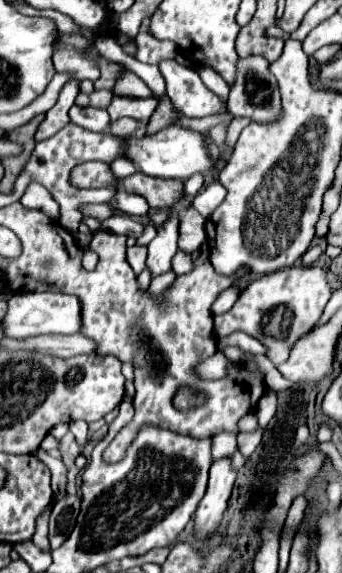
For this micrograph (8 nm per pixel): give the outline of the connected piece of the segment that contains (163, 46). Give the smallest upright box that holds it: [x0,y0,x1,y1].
[137,20,177,64]

